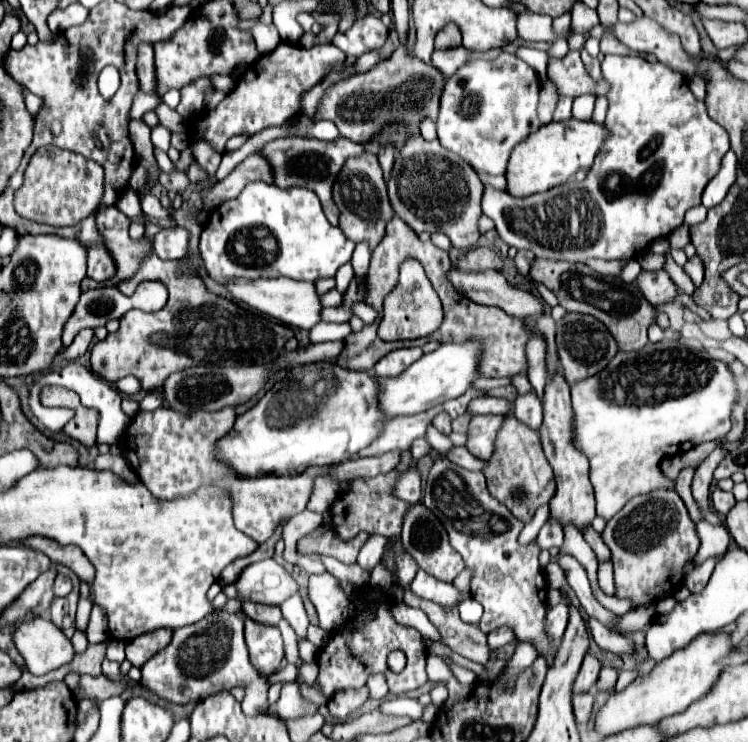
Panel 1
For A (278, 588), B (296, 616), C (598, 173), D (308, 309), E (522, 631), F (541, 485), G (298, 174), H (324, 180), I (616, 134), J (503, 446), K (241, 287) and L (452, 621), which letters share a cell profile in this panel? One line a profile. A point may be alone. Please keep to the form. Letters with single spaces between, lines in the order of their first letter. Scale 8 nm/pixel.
A
B
C I
D K
E
F J
G H
L

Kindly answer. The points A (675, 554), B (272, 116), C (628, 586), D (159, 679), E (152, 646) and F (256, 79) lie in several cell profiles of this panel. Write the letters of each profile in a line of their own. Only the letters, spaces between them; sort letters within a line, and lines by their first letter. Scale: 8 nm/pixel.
A C
B F
D
E

